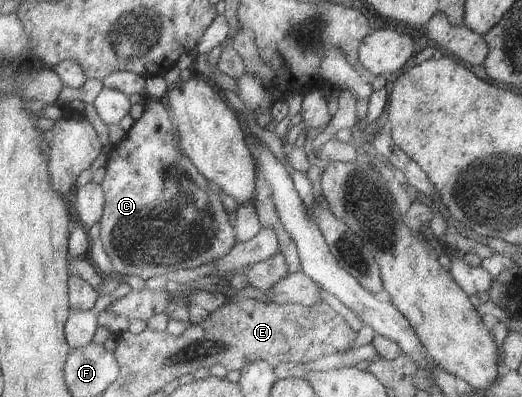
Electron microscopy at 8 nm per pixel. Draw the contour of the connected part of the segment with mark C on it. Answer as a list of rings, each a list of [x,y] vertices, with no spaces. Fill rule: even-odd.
[[[148,98],[146,102],[147,107],[143,109],[140,118],[135,120],[126,132],[124,131],[120,142],[112,145],[107,154],[107,161],[104,166],[106,169],[105,175],[101,184],[99,184],[105,199],[101,217],[97,220],[99,222],[99,239],[112,263],[115,275],[124,276],[124,278],[128,275],[138,276],[138,278],[142,278],[144,281],[151,276],[165,275],[167,272],[174,272],[178,269],[187,269],[191,273],[196,273],[198,270],[205,268],[207,264],[212,263],[214,259],[224,256],[228,249],[231,249],[236,242],[233,227],[230,226],[227,212],[222,207],[218,193],[209,189],[207,178],[202,176],[194,164],[192,164],[192,161],[179,151],[180,148],[177,147],[174,140],[174,124],[170,114],[167,112],[166,104],[161,100],[152,98]]]

